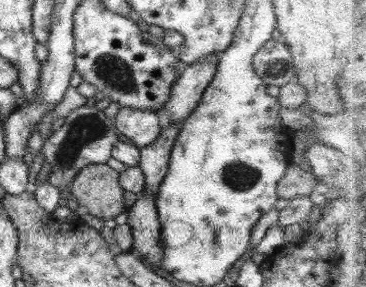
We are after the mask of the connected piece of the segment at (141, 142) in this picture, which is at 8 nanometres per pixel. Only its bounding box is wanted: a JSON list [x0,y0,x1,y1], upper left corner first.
[114,107,161,147]

